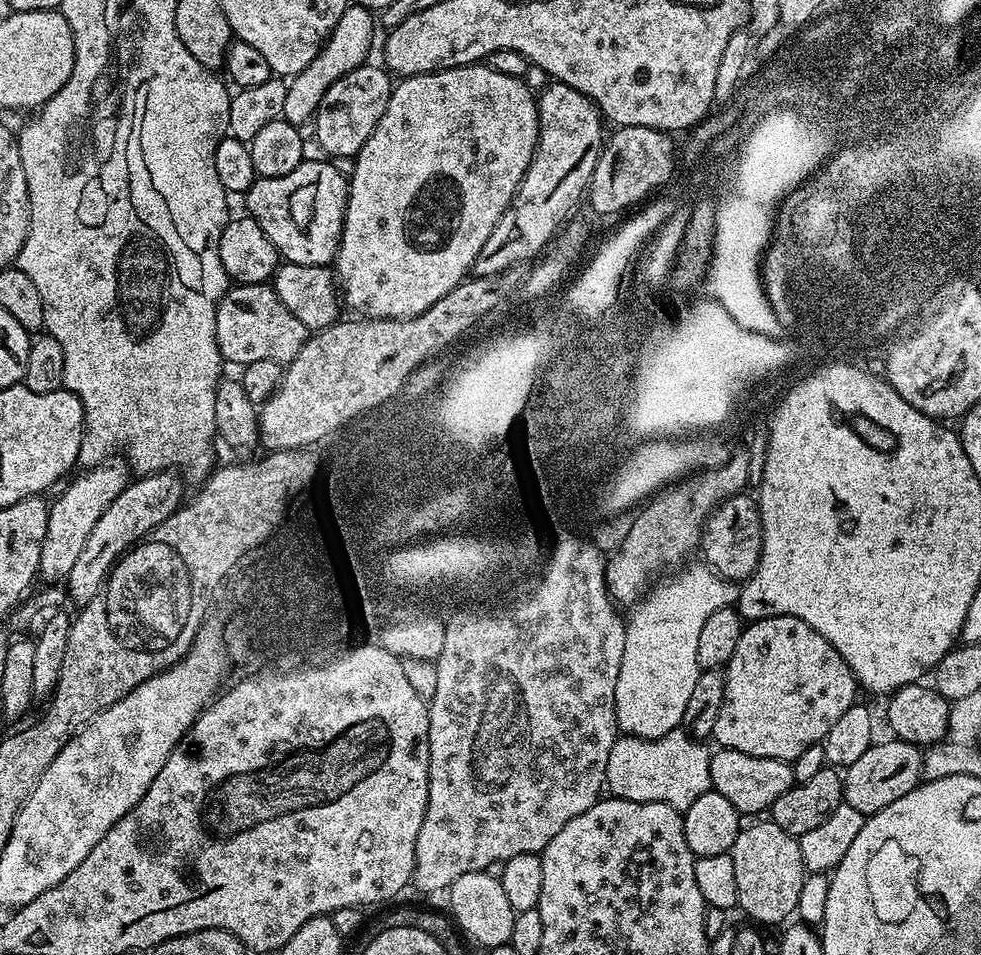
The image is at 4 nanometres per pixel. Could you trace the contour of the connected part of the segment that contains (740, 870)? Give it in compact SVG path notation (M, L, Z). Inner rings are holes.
M770 818L761 820L764 820L761 824L741 827L732 847L734 874L738 881L736 902L739 911L742 910L750 919L757 920L752 921L757 925L783 925L783 920L796 912L806 869L799 839L786 834L786 830L782 830L782 826L778 826Z

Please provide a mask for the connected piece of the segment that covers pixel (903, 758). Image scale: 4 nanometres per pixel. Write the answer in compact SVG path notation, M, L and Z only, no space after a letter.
M887 739L881 744L880 741L872 743L862 758L848 766L842 776L843 801L860 811L865 818L890 806L890 802L898 802L902 794L910 794L924 775L924 757L917 745L907 744L905 740Z

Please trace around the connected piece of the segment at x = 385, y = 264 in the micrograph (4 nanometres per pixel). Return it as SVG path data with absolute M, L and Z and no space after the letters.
M477 62L474 64L464 64L461 68L447 68L441 72L423 72L417 76L403 77L393 87L392 97L386 106L386 110L382 114L382 118L378 122L378 126L374 126L374 130L370 134L370 138L366 138L366 142L362 146L362 150L356 153L352 168L352 176L350 172L350 183L348 186L348 208L344 212L344 229L340 235L340 245L336 247L336 259L334 261L334 276L338 281L339 291L342 293L342 300L349 304L358 315L364 316L368 320L409 320L412 316L420 316L426 310L430 310L436 302L442 299L446 294L450 294L452 290L459 284L463 284L466 277L473 271L480 251L486 246L486 238L490 238L490 234L494 234L494 226L498 222L498 218L502 218L504 211L508 209L508 203L514 198L514 194L518 190L518 186L522 182L522 178L526 174L526 170L530 166L532 156L536 153L536 139L540 133L540 113L538 111L538 100L530 89L524 85L525 81L519 76L511 76L510 74L498 74L498 70L489 68L487 63Z

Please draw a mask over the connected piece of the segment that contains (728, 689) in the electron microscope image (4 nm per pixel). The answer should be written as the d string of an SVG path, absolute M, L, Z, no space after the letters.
M765 616L751 621L738 638L724 672L724 701L712 736L722 748L762 758L795 762L806 746L821 743L834 722L857 703L858 681L850 666L818 630L793 616Z

